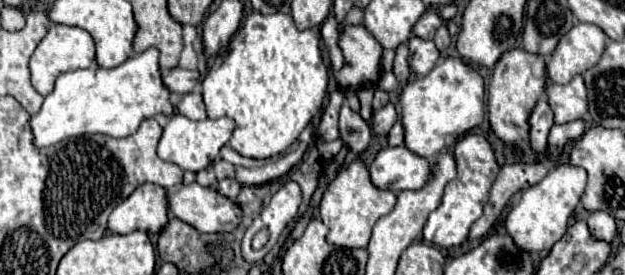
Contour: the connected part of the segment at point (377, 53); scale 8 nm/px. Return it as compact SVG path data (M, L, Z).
M345 25L339 37L341 51L345 55L345 65L341 71L335 71L335 79L341 89L359 89L359 87L373 87L379 77L381 77L381 51L383 47L377 43L377 39L361 25L361 27L351 27Z

